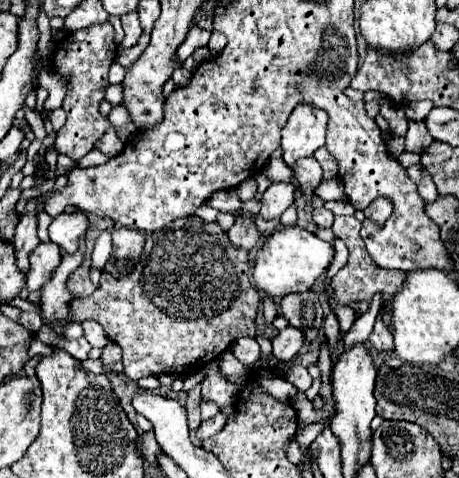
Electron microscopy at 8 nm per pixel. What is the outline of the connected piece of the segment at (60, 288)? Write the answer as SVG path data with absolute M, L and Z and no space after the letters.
M80 241L80 249L74 255L64 253L60 267L54 271L50 283L44 285L42 295L40 295L40 305L42 305L42 315L44 323L52 325L54 319L66 319L68 315L68 303L72 301L72 295L66 289L66 279L68 275L80 267L84 259L84 241Z

